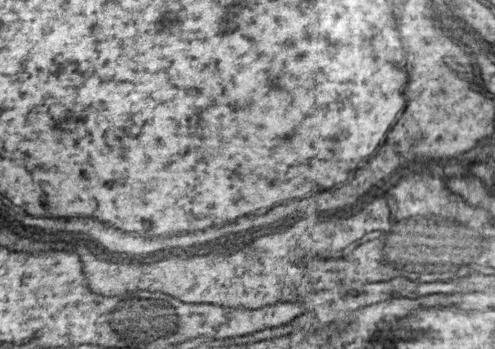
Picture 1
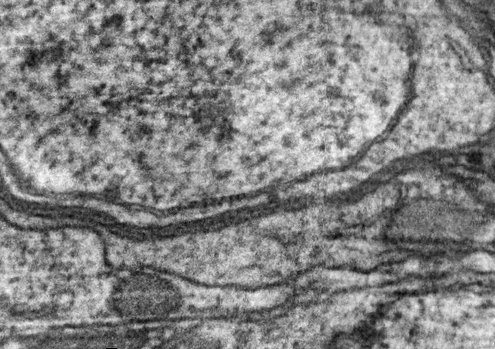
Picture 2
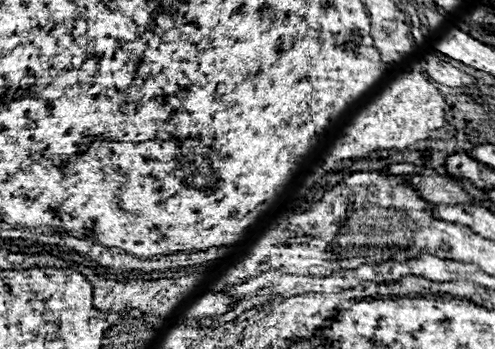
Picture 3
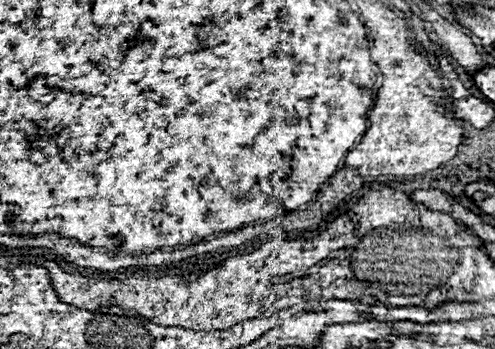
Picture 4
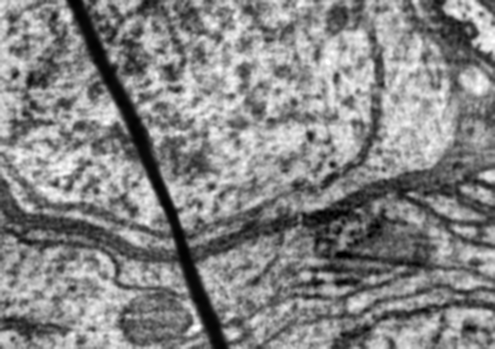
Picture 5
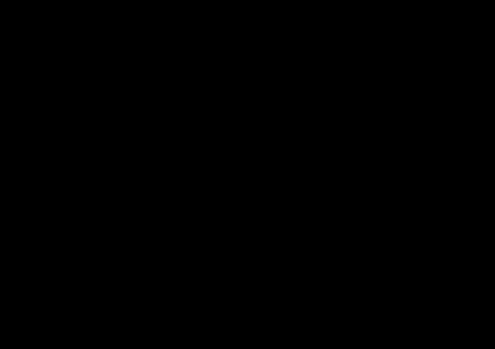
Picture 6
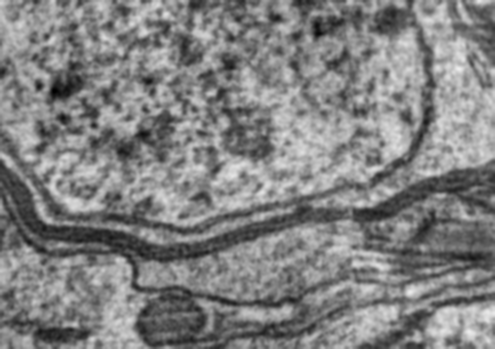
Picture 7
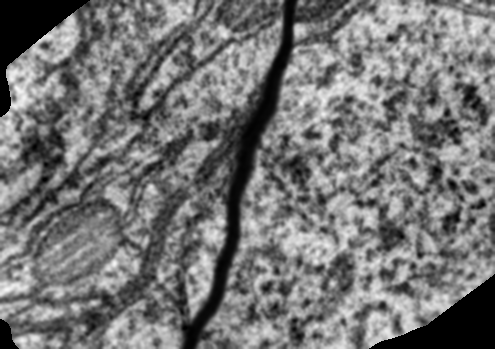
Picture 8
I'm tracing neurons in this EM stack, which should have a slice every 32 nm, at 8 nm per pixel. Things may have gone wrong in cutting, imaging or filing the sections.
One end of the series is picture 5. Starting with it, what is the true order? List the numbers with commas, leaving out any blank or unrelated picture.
5, 7, 3, 2, 8, 1, 4

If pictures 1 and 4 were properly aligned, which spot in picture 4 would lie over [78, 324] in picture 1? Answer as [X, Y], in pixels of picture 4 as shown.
[53, 330]

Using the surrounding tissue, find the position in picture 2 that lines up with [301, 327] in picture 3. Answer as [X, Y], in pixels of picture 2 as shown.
[344, 322]

